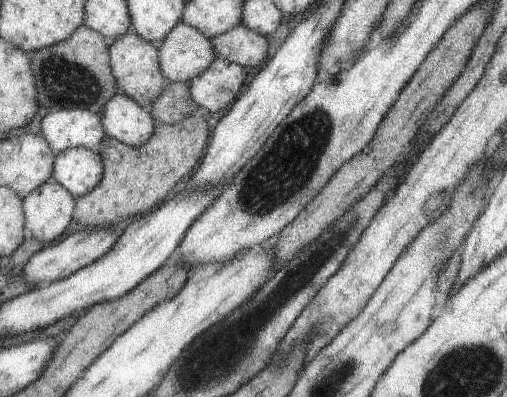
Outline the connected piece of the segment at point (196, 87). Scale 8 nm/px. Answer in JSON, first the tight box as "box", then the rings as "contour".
{"box":[186,56,246,112],"contour":[[[216,56],[205,71],[186,82],[199,112],[216,112],[230,104],[242,91],[246,71],[239,64]]]}

